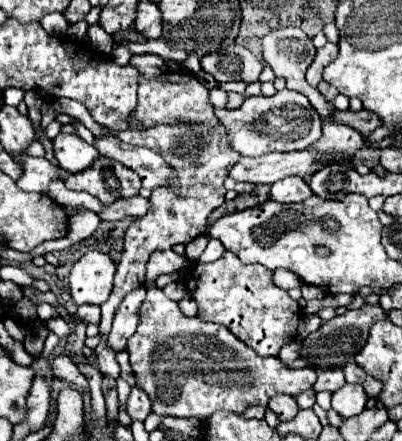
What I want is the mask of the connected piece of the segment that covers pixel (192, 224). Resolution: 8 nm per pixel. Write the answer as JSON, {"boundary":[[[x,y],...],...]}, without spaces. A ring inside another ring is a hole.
{"boundary":[[[201,125],[153,127],[153,129],[145,129],[145,131],[127,129],[125,133],[119,133],[117,137],[129,145],[143,145],[143,147],[159,151],[159,155],[163,159],[167,159],[167,163],[177,171],[177,175],[181,179],[181,195],[173,195],[173,191],[169,191],[169,187],[161,187],[161,191],[153,191],[149,197],[149,201],[151,201],[149,215],[135,219],[125,233],[125,249],[123,249],[121,261],[117,263],[115,285],[113,285],[111,297],[101,305],[99,333],[103,335],[103,341],[95,347],[97,367],[99,367],[101,375],[109,377],[109,379],[117,379],[121,367],[115,359],[115,351],[109,351],[109,347],[105,347],[105,335],[109,333],[111,321],[113,321],[121,301],[125,299],[125,295],[129,291],[133,291],[145,283],[145,265],[147,265],[153,251],[171,249],[177,243],[189,243],[197,235],[205,233],[209,213],[225,203],[223,181],[229,173],[229,167],[233,167],[233,163],[237,163],[237,159],[241,157],[239,153],[235,153],[229,147],[225,127],[219,127],[219,131],[209,131],[207,127],[201,127]]]}

